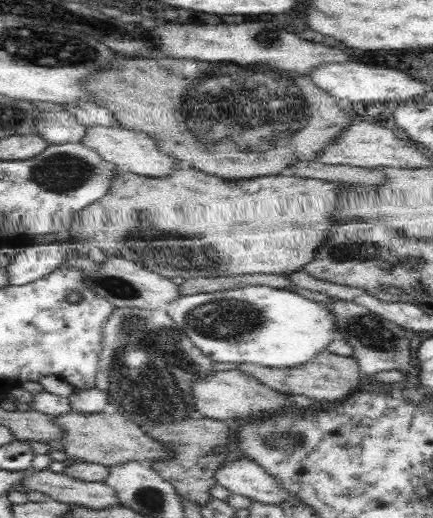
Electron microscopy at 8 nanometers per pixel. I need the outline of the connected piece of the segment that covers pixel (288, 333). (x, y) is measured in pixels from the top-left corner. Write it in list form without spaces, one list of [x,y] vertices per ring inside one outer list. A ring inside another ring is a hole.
[[[240,286],[179,296],[167,302],[165,310],[212,362],[242,362],[272,369],[295,369],[314,361],[318,352],[334,338],[336,327],[336,319],[328,307],[269,286]]]

